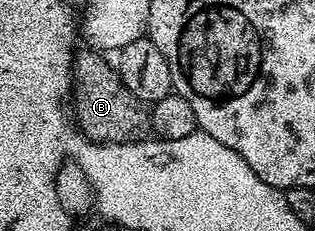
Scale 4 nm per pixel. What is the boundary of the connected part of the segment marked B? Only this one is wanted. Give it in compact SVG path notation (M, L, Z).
M84 50L85 52L78 51L75 56L75 63L73 65L73 86L71 89L71 100L75 105L75 123L80 128L81 133L86 136L89 140L94 140L97 144L140 144L150 135L151 125L149 123L149 112L147 111L146 105L142 101L135 98L135 94L131 94L131 90L127 90L127 86L123 86L121 81L121 75L117 73L116 67L112 63L109 64L104 55L98 54L93 50Z

